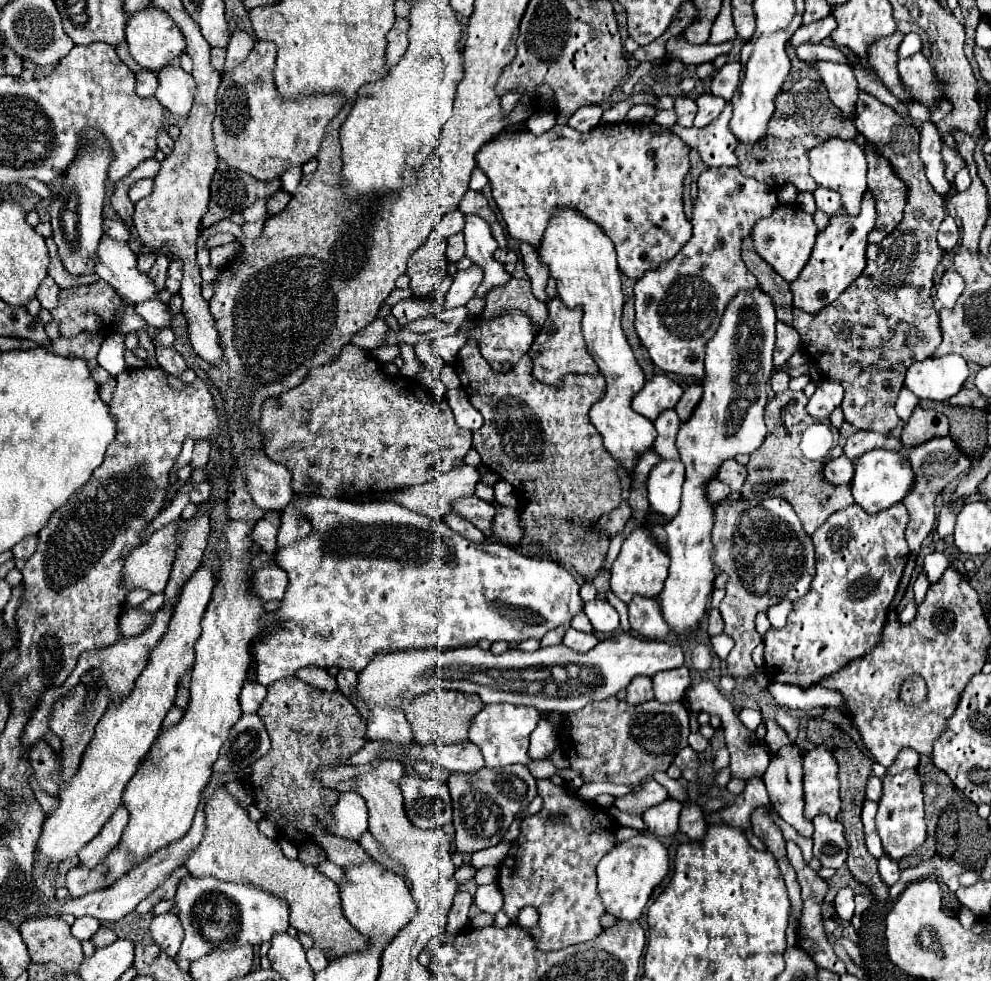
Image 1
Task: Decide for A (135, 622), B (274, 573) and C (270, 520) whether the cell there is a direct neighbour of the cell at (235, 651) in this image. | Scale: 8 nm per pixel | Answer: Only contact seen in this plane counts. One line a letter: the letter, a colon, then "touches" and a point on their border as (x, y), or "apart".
A: apart
B: touches (252, 589)
C: touches (249, 532)

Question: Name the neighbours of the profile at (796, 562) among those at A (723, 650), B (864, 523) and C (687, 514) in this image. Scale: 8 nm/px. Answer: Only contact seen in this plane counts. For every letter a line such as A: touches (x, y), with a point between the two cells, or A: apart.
A: touches (734, 643)
B: touches (814, 573)
C: touches (712, 539)

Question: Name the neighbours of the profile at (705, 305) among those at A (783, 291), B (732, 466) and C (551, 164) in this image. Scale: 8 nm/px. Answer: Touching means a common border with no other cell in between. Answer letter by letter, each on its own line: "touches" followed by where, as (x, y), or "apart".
A: touches (745, 264)
B: apart
C: touches (674, 255)

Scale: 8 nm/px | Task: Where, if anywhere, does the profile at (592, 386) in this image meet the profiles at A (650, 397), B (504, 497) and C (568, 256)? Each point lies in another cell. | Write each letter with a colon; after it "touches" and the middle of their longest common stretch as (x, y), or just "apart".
A: apart
B: touches (512, 486)
C: touches (594, 425)

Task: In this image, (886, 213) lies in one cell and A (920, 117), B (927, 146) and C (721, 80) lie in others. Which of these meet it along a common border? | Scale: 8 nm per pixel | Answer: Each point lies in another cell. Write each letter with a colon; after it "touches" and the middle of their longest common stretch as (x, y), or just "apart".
A: apart
B: apart
C: apart

